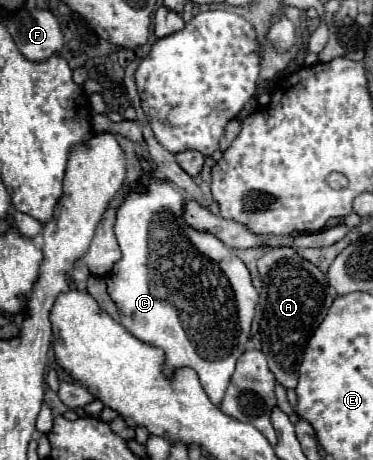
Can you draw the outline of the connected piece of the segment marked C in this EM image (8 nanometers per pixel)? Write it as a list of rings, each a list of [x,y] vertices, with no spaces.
[[[139,157],[141,177],[123,185],[123,201],[115,213],[115,239],[121,249],[121,259],[113,265],[107,279],[107,293],[119,307],[121,325],[147,345],[165,351],[163,373],[171,377],[177,369],[191,367],[213,405],[221,405],[237,359],[249,345],[251,321],[257,305],[257,291],[251,285],[251,275],[241,259],[221,243],[215,235],[197,231],[183,219],[185,195],[167,179],[161,179],[151,169],[145,157]]]

